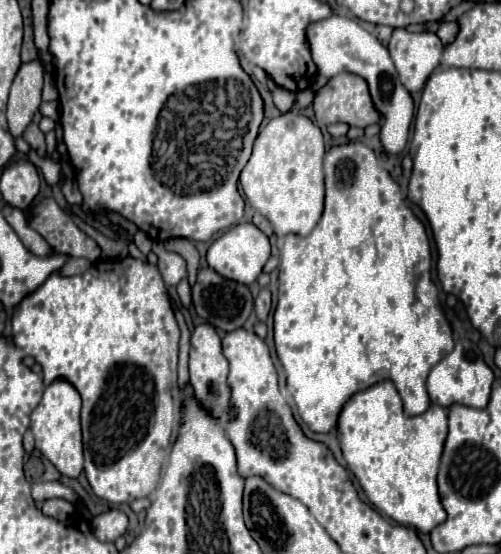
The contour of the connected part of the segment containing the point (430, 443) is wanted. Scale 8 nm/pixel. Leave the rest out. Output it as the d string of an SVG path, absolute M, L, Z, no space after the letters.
M382 381L376 383L360 393L356 393L346 407L340 413L338 427L336 427L340 447L344 453L344 459L348 461L350 471L358 479L360 487L364 489L368 501L384 515L394 519L396 523L410 525L420 533L430 533L434 527L446 521L446 511L440 503L438 495L438 467L442 459L442 449L444 441L448 435L448 419L446 419L446 409L440 405L430 405L430 409L422 415L416 417L406 417L402 411L402 401L400 395L394 387L392 381Z

